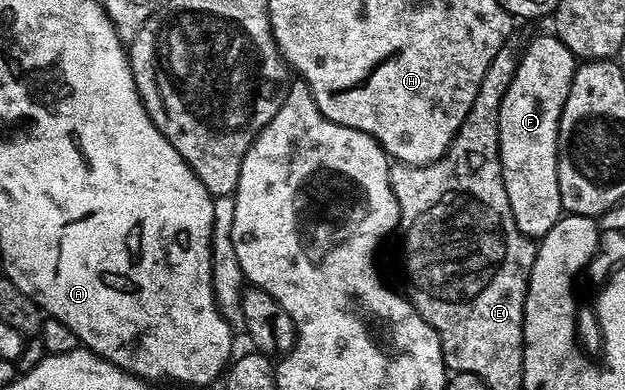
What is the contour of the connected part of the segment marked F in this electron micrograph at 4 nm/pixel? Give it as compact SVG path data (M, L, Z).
M555 34L537 36L521 52L521 61L517 63L515 78L511 78L511 86L507 86L507 94L503 94L503 102L499 110L499 156L503 186L507 190L507 202L511 202L511 214L515 218L515 226L523 230L530 238L546 236L563 215L559 198L559 118L563 110L563 102L567 102L567 94L571 90L573 75L579 63L567 46Z

